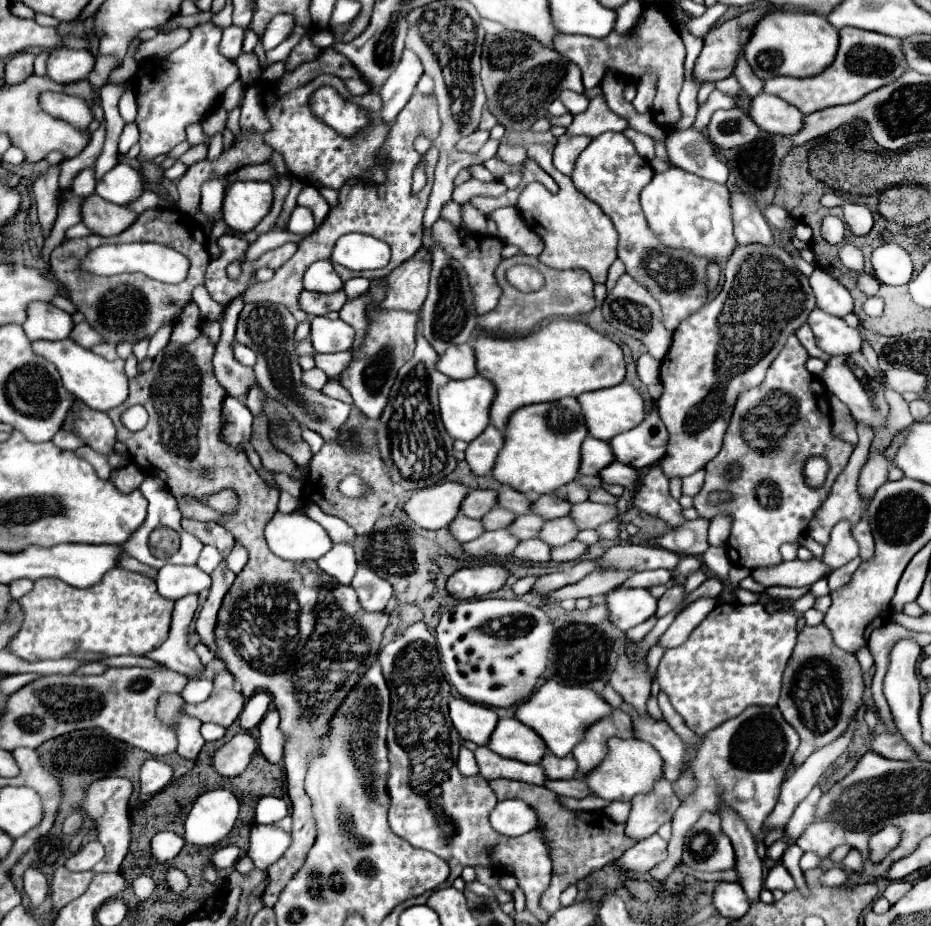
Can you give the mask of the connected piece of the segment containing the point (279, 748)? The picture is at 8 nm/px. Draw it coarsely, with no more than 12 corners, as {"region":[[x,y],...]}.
{"region":[[268,712],[260,724],[260,750],[268,762],[284,758],[286,734],[280,715]]}

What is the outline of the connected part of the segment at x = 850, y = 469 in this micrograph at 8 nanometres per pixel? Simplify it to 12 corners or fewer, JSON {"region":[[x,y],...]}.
{"region":[[860,434],[848,466],[808,526],[808,536],[828,544],[840,520],[862,518],[860,468],[872,438]]}

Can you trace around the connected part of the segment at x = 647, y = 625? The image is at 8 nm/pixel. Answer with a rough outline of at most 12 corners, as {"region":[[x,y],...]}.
{"region":[[656,616],[626,632],[628,642],[640,640],[654,628]]}

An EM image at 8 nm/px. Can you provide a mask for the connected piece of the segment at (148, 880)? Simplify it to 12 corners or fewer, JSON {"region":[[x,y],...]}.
{"region":[[139,876],[132,887],[139,901],[150,897],[155,889],[151,876]]}

